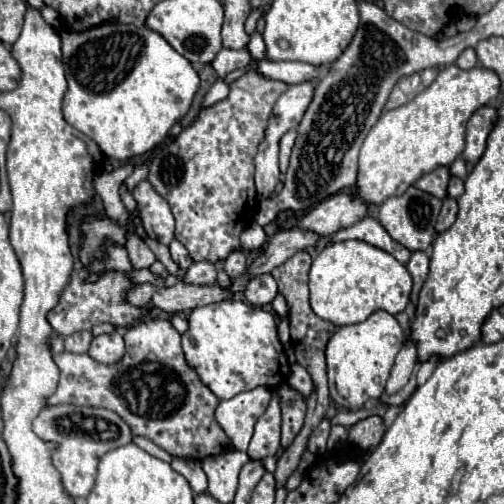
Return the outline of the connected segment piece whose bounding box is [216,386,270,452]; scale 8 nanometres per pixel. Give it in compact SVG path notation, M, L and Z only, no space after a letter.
M254 388L240 392L230 400L222 400L216 408L216 422L222 426L226 436L232 440L236 450L246 450L254 432L256 420L264 414L270 402L268 388Z

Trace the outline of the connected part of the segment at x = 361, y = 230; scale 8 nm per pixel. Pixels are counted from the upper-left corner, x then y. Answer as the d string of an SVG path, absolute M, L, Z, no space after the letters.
M362 218L360 222L338 230L332 236L332 242L342 242L342 240L364 240L388 254L392 254L400 264L406 264L410 258L410 250L406 250L404 246L398 246L398 242L394 242L390 238L390 234L384 230L384 226L376 220L376 218Z

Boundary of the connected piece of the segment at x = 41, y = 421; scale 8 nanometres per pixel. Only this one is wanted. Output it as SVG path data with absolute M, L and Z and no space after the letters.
M60 404L60 406L48 406L44 408L34 420L32 430L36 436L40 436L44 442L54 442L56 450L52 454L52 464L62 476L64 490L72 498L86 498L94 486L96 480L96 466L102 454L124 446L132 440L132 432L114 414L106 408L82 408L72 404Z

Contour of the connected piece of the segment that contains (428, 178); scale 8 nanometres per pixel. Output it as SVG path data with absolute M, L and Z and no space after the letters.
M440 166L440 168L436 168L434 172L424 174L424 176L416 182L416 186L418 186L420 190L426 190L428 194L434 194L436 198L446 198L446 194L448 194L448 192L446 192L448 180L450 180L448 168L446 168L446 166Z

